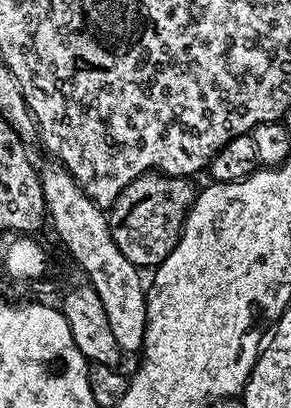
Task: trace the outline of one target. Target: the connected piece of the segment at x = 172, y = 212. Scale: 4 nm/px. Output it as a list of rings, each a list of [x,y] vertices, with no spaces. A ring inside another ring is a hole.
[[[144,173],[123,189],[109,208],[109,229],[118,249],[139,269],[155,268],[177,246],[185,219],[195,201],[196,187],[189,178]]]

